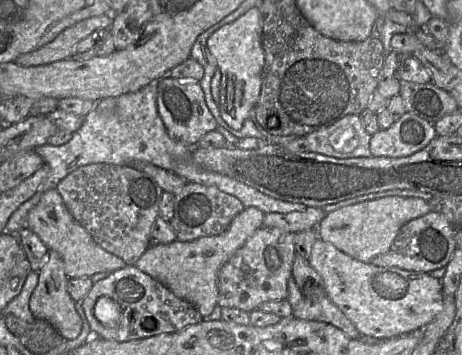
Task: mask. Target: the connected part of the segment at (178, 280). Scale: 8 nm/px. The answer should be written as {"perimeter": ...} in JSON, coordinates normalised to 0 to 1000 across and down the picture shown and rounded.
{"perimeter":[[[530,583],[494,642],[463,665],[435,668],[418,679],[377,679],[366,687],[323,693],[292,741],[292,752],[348,794],[383,837],[420,859],[439,896],[450,893],[474,842],[472,772],[489,741],[565,639],[574,600],[554,583]]]}

